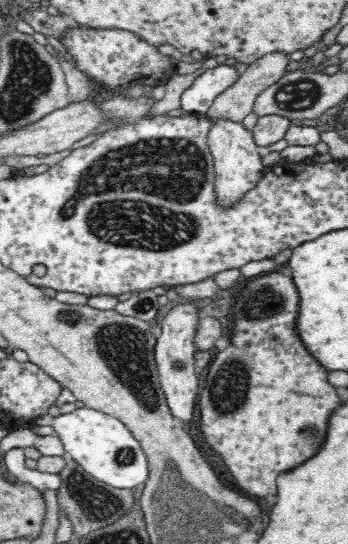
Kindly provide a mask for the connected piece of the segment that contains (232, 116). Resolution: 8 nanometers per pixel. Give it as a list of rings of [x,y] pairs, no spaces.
[[[274,51],[251,62],[238,80],[215,98],[206,115],[216,121],[222,119],[232,123],[242,123],[246,116],[252,112],[255,98],[284,76],[284,72],[288,70],[288,62],[290,62],[290,56],[284,51]]]

